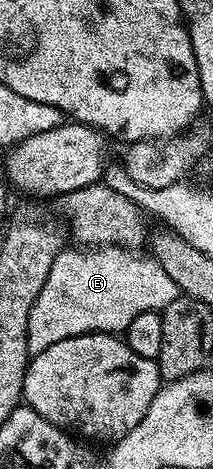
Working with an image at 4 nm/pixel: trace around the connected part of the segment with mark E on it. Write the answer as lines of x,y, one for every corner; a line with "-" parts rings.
96,247
93,249
64,249
52,261
52,270
48,272
48,281
44,281
44,289
40,289
40,297
36,297
36,305
32,305
32,313
28,317
28,349
37,353
48,349
48,345
56,345
56,341
64,341
77,335
93,335
95,333
122,333
132,320
140,317
140,313
156,311
161,313
172,301
180,298
176,281
164,273
164,269
149,254
139,253
128,247

